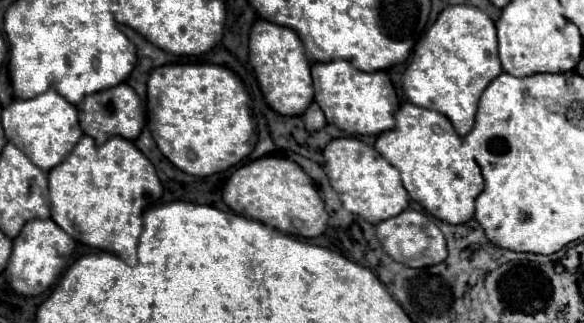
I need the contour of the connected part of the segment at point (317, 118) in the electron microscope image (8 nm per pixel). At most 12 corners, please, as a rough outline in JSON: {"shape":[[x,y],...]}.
{"shape":[[311,103],[303,113],[307,131],[327,125],[323,111]]}

